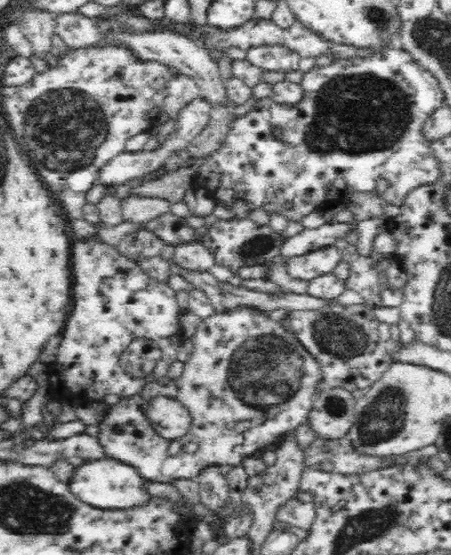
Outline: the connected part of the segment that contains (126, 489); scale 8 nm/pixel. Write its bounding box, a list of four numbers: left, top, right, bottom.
[67,456,148,508]

